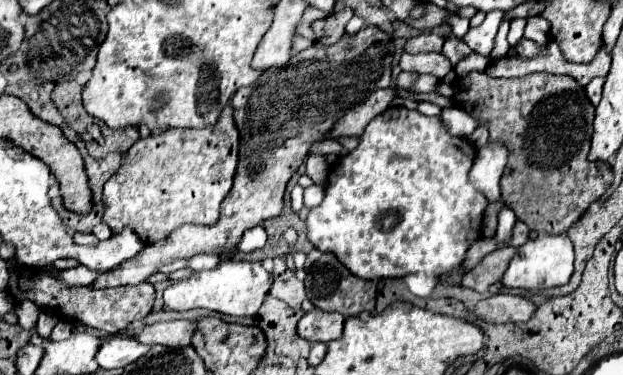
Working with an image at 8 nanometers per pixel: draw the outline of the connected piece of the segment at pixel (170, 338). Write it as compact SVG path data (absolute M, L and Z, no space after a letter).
M157 321L151 325L143 325L135 339L147 345L159 343L167 347L185 347L191 343L191 335L195 333L195 323L191 321Z

